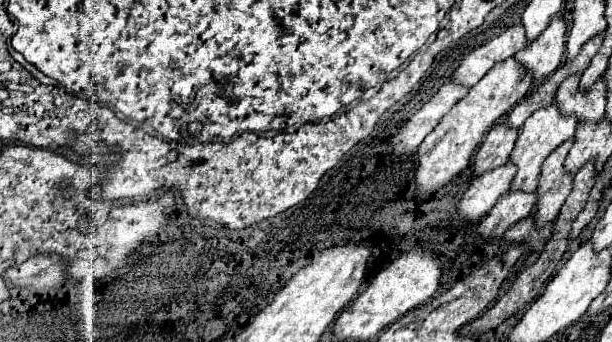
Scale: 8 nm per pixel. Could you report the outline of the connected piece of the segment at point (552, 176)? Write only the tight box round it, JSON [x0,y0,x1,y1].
[534,138,574,228]

